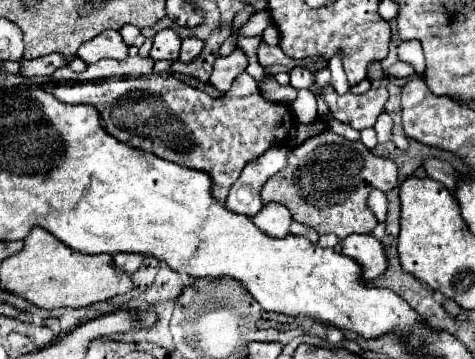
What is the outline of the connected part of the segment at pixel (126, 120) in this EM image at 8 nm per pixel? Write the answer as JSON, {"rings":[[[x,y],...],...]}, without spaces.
{"rings":[[[248,73],[234,79],[230,91],[216,99],[186,85],[176,75],[148,75],[138,79],[112,77],[74,85],[64,83],[54,85],[50,93],[62,103],[94,105],[100,111],[106,133],[118,141],[150,151],[182,167],[206,171],[212,177],[212,195],[220,203],[224,203],[230,185],[234,185],[244,165],[260,157],[270,145],[282,145],[294,127],[294,117],[286,113],[286,105],[266,101]]]}

